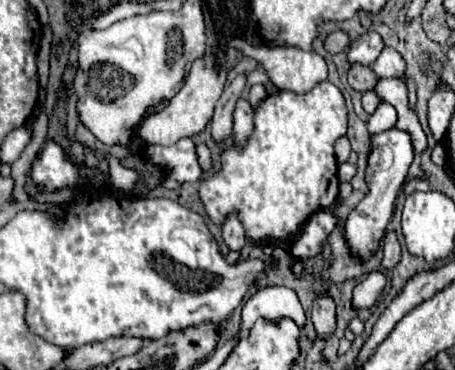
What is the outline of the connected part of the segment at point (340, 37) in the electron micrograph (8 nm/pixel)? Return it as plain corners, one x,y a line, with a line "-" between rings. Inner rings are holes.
335,30
331,36
325,38
325,48
331,54
339,54
343,50
349,50
349,44
351,44
351,38
341,30

